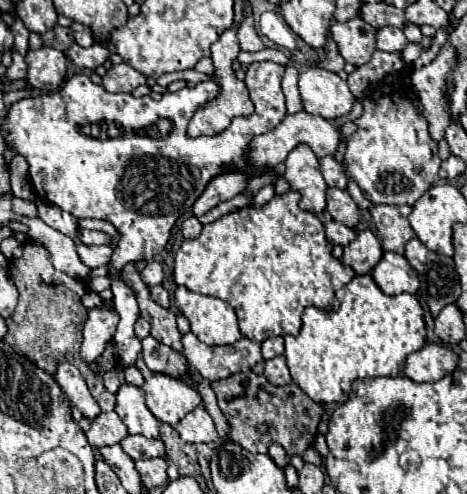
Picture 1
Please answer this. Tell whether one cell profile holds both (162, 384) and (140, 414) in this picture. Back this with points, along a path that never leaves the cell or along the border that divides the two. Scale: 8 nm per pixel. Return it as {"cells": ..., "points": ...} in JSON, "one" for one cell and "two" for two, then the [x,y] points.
{"cells":"two","points":[[141,387],[145,393],[145,402],[148,409],[161,422]]}

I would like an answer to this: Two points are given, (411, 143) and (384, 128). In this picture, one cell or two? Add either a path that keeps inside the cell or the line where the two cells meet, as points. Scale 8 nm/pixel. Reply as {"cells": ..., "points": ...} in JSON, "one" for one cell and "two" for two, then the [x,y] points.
{"cells":"one","points":[[400,136]]}

